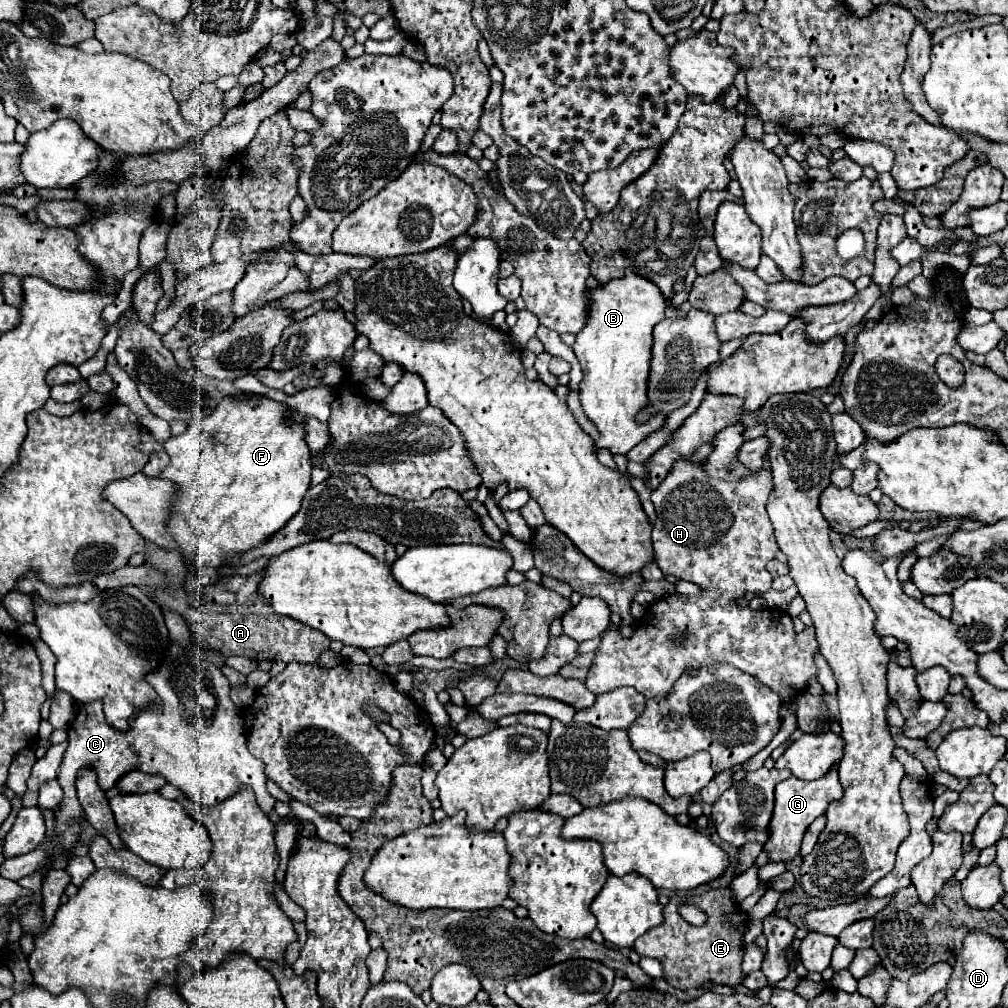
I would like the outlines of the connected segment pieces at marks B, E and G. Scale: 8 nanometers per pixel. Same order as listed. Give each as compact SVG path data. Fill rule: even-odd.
M628 270L624 278L590 290L588 298L592 300L592 316L572 344L584 372L580 402L584 414L600 434L594 442L594 450L606 448L610 454L628 454L648 434L660 430L666 420L660 412L654 412L646 422L636 420L636 414L650 404L646 392L652 358L652 328L664 320L666 300L656 284Z
M716 888L704 894L670 894L670 902L664 908L670 908L666 910L664 924L640 936L640 940L636 940L634 944L634 950L640 956L656 958L662 964L664 980L674 982L670 986L674 986L676 990L698 988L706 982L740 986L744 980L740 964L744 956L744 934L748 930L748 918L740 912L740 906L732 898L730 888ZM680 904L694 904L708 914L708 922L700 926L702 930L698 926L690 928L690 924L678 914L676 908Z
M832 768L832 772L828 772L828 776L822 776L820 780L814 782L806 782L806 780L796 780L794 776L788 780L782 780L776 786L776 802L774 802L774 814L768 826L768 840L764 844L764 850L768 854L770 862L792 862L794 856L800 854L800 846L802 846L802 836L806 832L806 828L812 824L812 820L820 814L826 812L828 804L832 800L838 800L842 796L842 784L838 780L838 772L836 768Z

